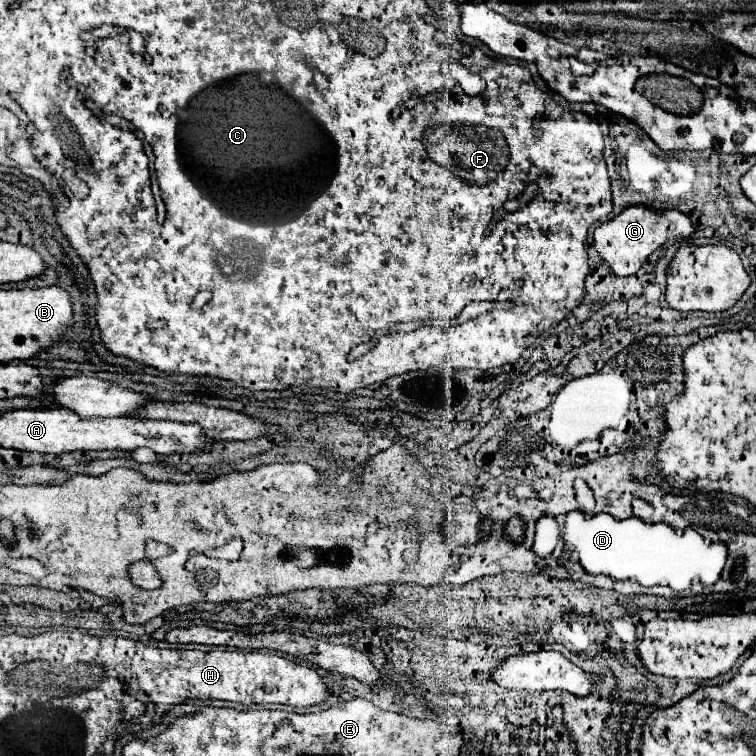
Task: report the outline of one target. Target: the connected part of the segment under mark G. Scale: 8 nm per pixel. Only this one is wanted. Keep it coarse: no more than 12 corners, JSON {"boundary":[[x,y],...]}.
{"boundary":[[629,206],[595,228],[613,274],[631,276],[669,238],[689,238],[679,210]]}

